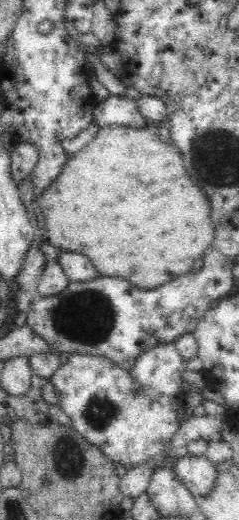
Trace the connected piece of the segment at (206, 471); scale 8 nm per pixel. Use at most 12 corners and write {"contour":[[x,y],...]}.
{"contour":[[185,453],[175,476],[194,496],[209,495],[218,479],[205,455]]}

